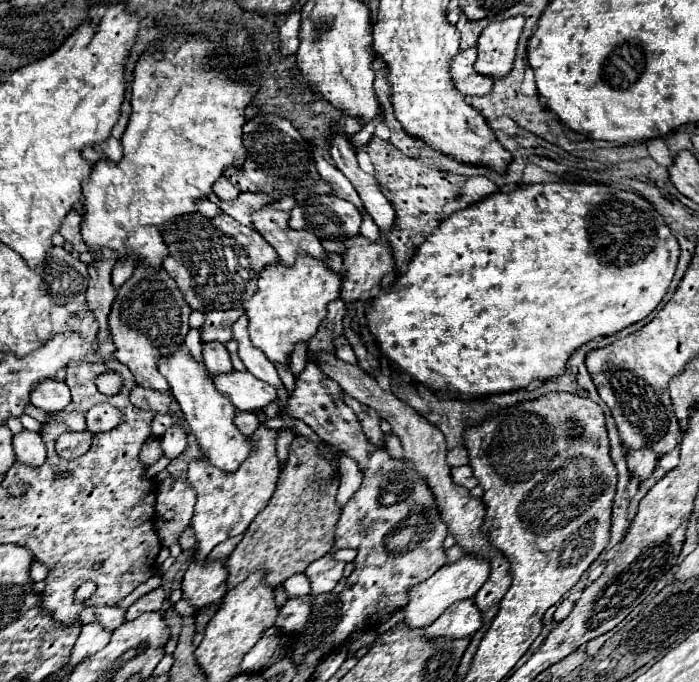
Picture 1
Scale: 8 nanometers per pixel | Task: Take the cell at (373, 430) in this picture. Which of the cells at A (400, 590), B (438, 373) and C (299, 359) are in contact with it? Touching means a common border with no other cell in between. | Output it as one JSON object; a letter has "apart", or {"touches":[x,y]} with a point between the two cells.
{"A":{"touches":[360,424]},"B":"apart","C":"apart"}

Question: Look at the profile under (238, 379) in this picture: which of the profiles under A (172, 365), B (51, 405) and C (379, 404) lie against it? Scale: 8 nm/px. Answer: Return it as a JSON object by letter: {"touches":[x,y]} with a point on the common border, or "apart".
{"A":{"touches":[223,393]},"B":"apart","C":"apart"}

